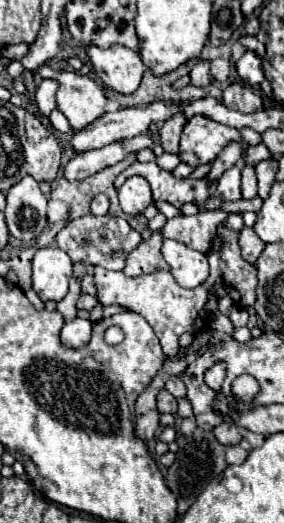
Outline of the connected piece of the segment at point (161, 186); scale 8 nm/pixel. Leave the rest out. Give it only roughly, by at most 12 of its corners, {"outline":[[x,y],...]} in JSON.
{"outline":[[133,162],[115,178],[119,188],[131,174],[143,176],[153,200],[179,208],[201,204],[217,184],[205,178],[173,178],[155,162]]}

